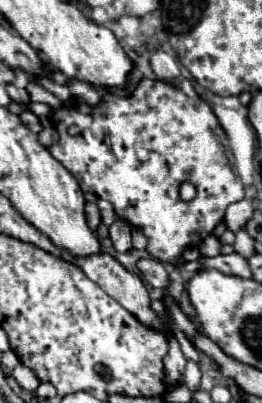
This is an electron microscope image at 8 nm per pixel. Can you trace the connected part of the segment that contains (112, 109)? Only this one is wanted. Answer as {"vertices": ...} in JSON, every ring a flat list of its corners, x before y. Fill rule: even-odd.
{"vertices":[[141,79,139,85,133,89,133,93,127,95,127,97,123,97,123,95,113,95,113,93,105,93,105,95,101,97,101,101,93,107,93,111,89,114,81,113,75,106,62,106,53,111,52,120,55,129,57,129,57,133,59,133,59,141,57,141,57,145,49,147,51,155,53,155,59,163,63,163,63,167,67,167,67,169,73,173,73,177,77,179,77,183,79,183,79,187,81,187,83,191,91,191,91,193,95,193,97,197,109,201,109,203,113,205,113,209,115,209,115,213,117,213,119,219,123,219,123,221,127,221,129,225,141,229,143,235,145,235,147,241,149,241,149,243,147,243,147,253,149,253,153,259,157,259,157,261,175,263,175,261,181,257,183,249,201,245,201,243,205,241,205,237,209,237,209,235,213,233,213,229,223,221,225,209,227,209,231,203,241,201,241,199,245,197,243,183,241,183,241,179,239,179,239,177,235,175,235,171,233,171,233,163,231,163,229,151,225,151,225,133,223,133,223,129,219,127,219,121,217,121,217,117,215,117,211,105,207,105,203,99,195,99,195,101,193,101,193,99,185,97,185,93,183,93,179,87,171,85,171,83,157,81,157,79],[183,181,193,183,195,189,197,189,195,199,189,201,189,203,185,203,185,201,179,199,179,185,181,185]]}

